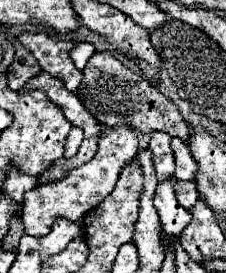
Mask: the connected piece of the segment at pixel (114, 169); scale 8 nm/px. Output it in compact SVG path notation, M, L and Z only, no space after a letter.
M129 125L101 127L97 153L89 163L71 169L59 181L49 181L49 183L37 185L35 189L25 193L23 207L21 207L21 219L25 225L25 233L33 235L33 237L43 237L49 233L51 223L57 217L67 217L71 221L79 221L87 211L91 211L95 205L99 205L113 191L113 187L119 179L119 173L123 171L125 165L129 165L135 159L137 151L139 151L139 147L137 147L135 129L131 129Z

